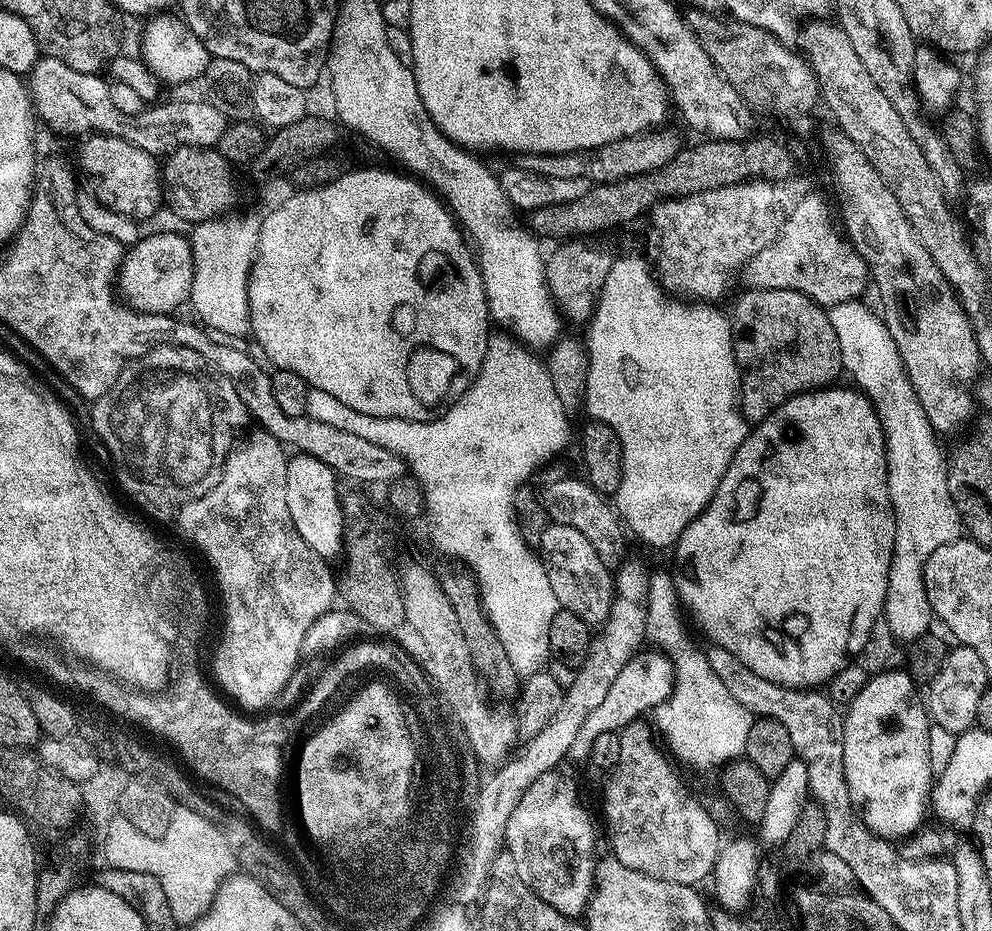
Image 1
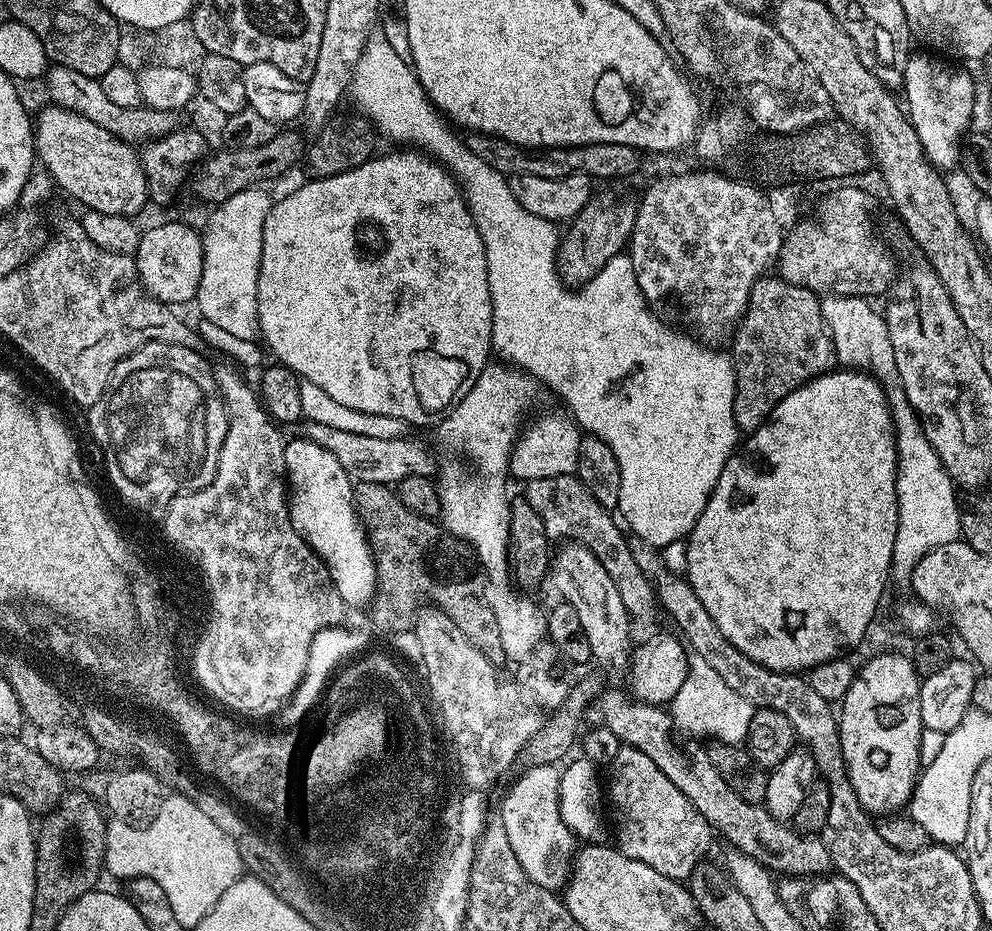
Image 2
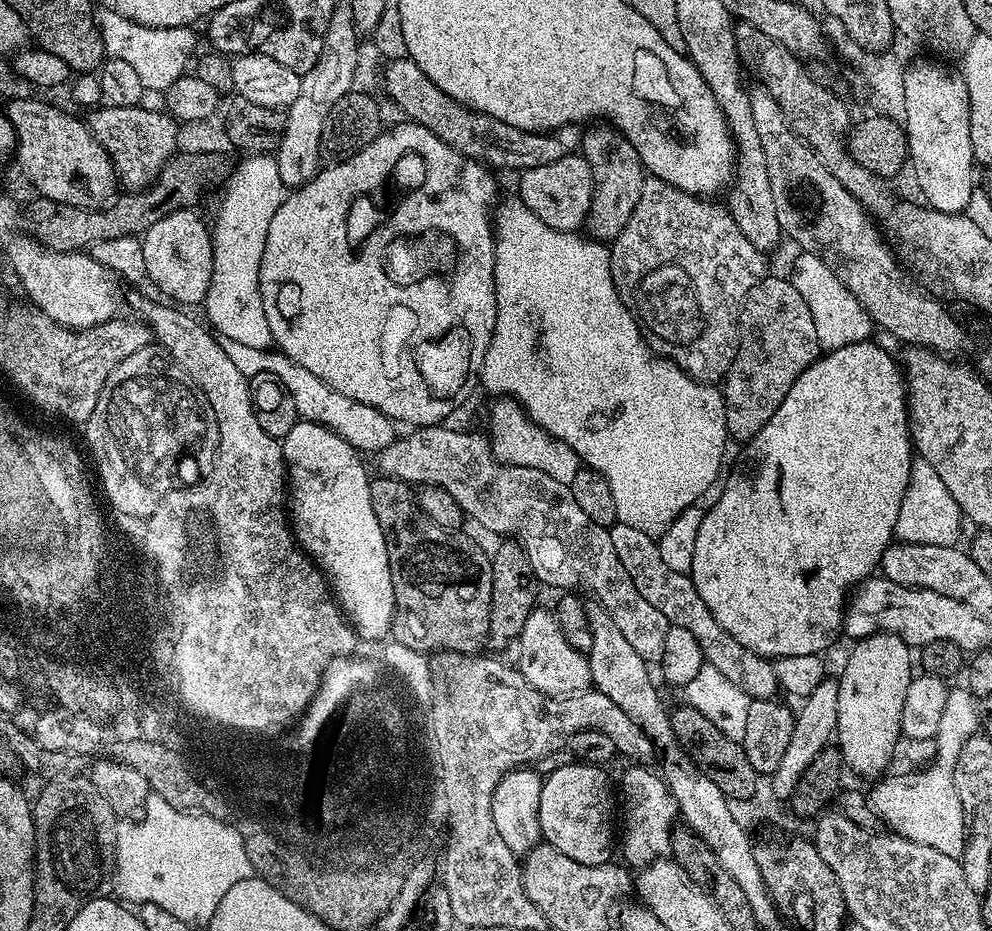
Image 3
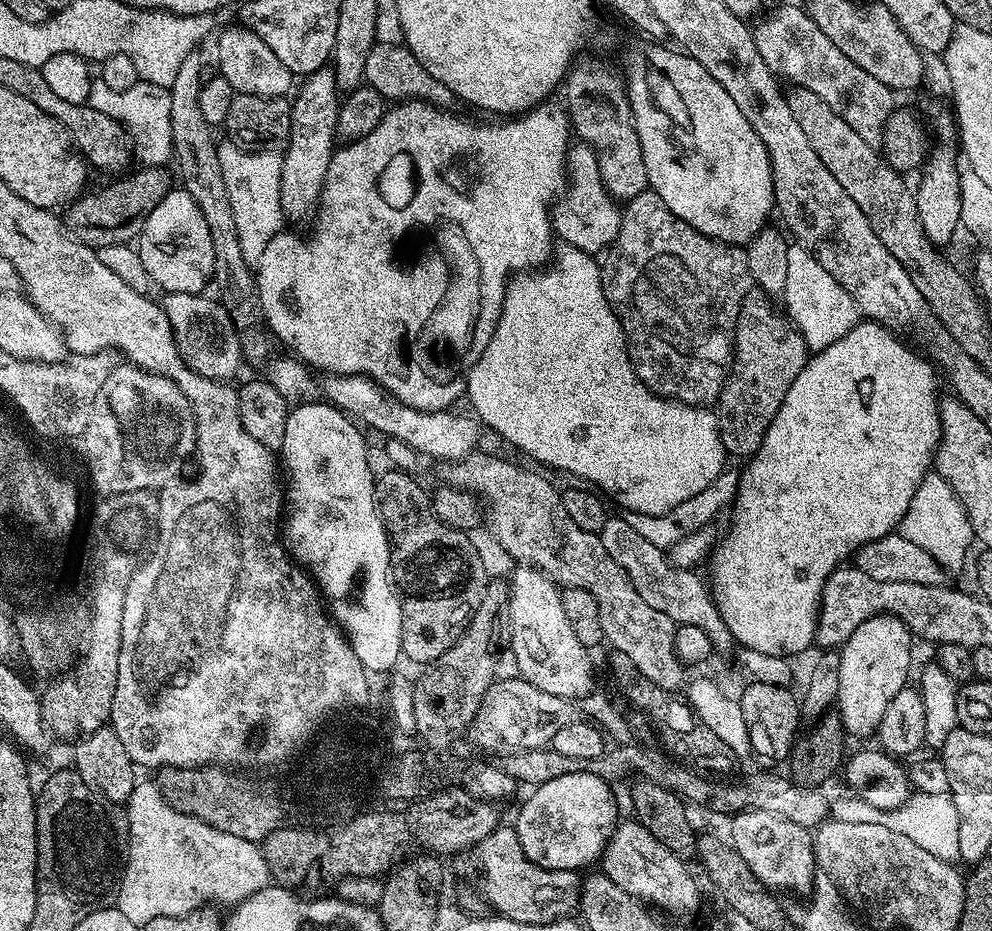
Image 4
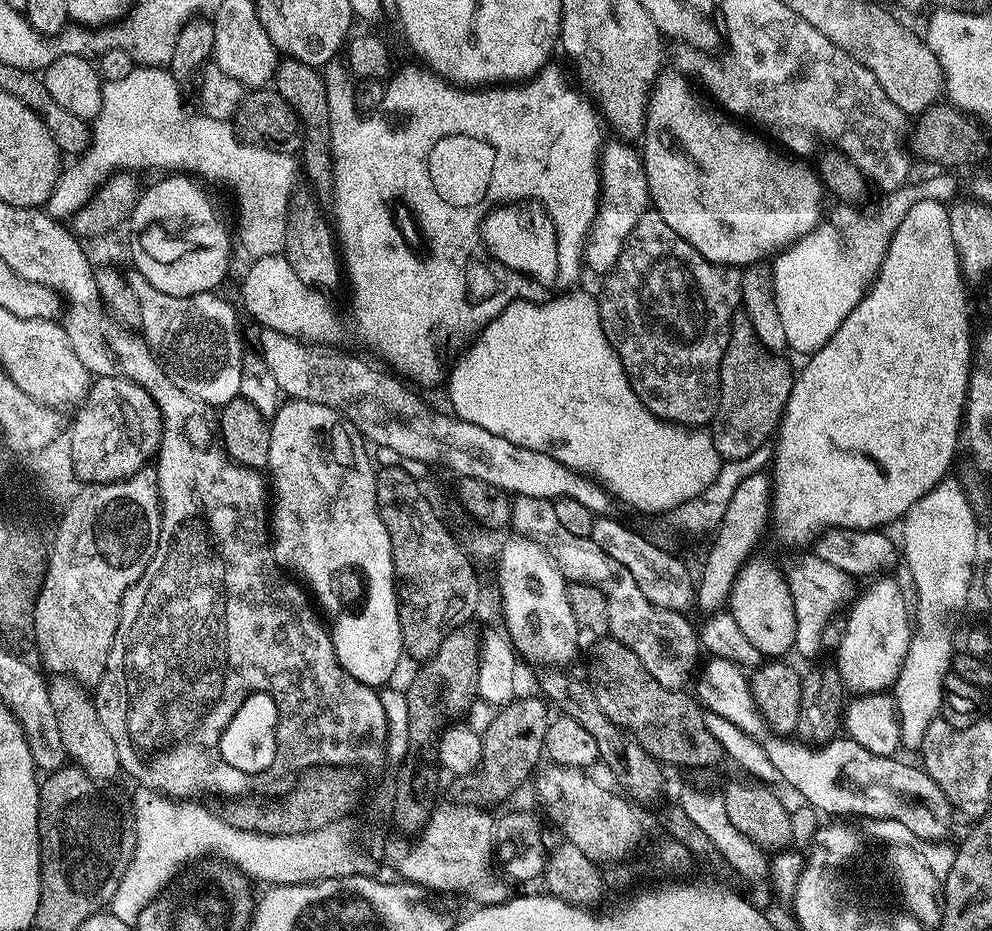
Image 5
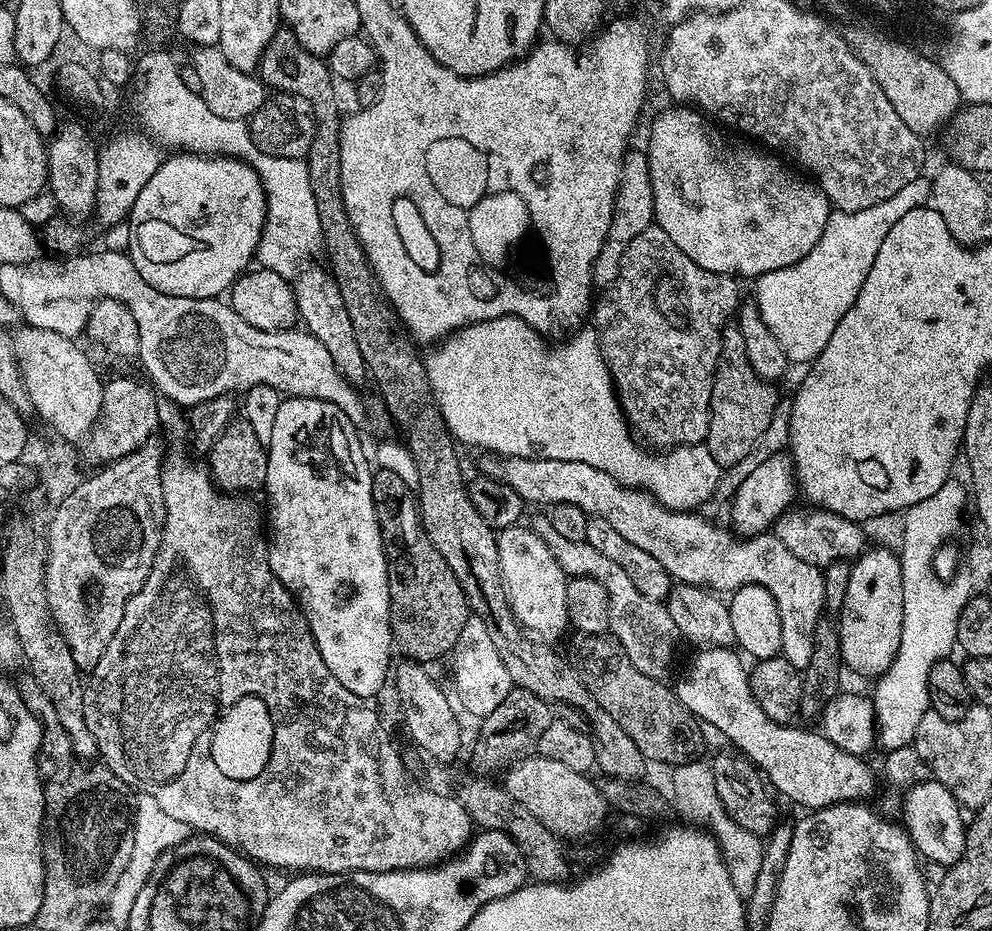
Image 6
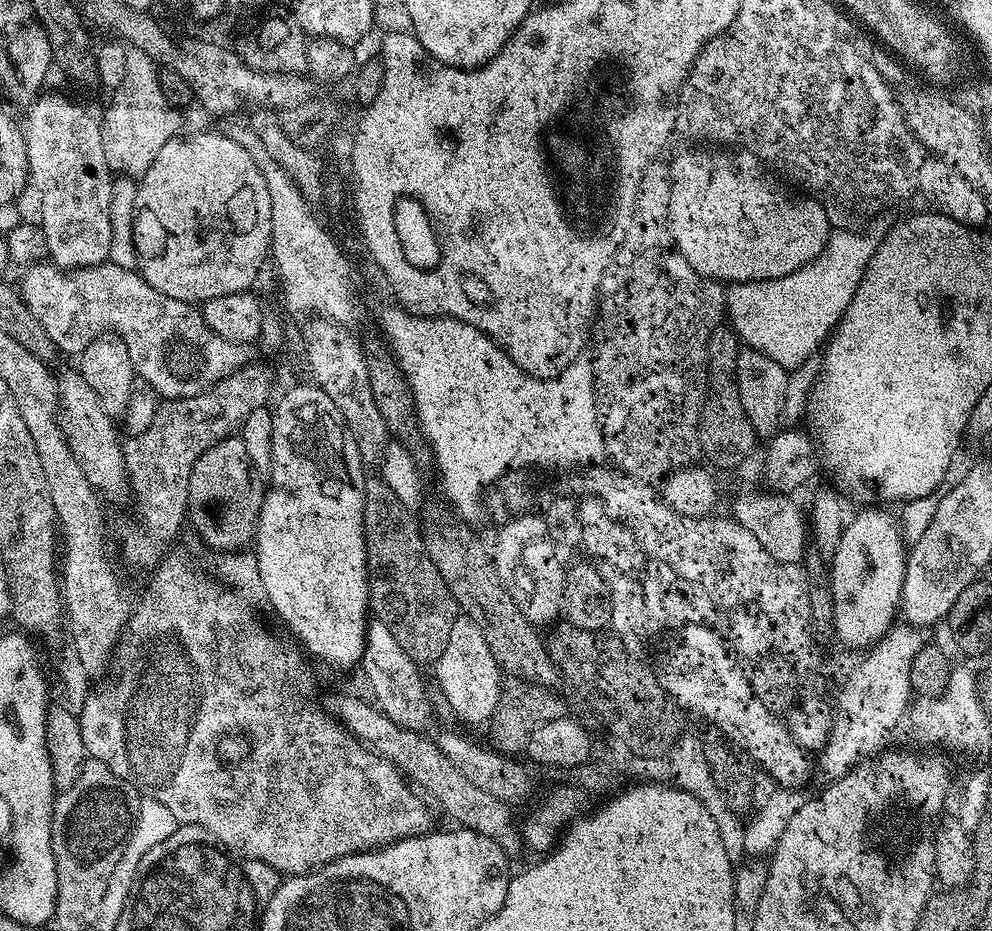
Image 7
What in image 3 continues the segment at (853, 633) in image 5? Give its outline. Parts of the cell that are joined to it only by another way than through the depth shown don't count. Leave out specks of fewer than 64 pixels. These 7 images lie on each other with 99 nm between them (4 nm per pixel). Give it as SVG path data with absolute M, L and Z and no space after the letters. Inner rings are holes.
M878 632L857 639L856 649L844 664L844 673L838 676L838 714L834 733L840 749L840 759L860 776L880 778L889 771L892 755L897 755L902 740L900 723L906 690L914 678L914 652L900 637Z

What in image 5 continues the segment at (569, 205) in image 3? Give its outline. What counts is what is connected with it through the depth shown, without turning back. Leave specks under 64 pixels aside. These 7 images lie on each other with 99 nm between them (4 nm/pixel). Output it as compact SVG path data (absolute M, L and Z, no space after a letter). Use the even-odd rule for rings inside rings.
M612 138L603 145L600 153L600 202L596 206L596 216L592 220L592 228L584 241L582 264L592 272L607 274L618 262L618 254L622 254L622 246L626 238L630 238L630 230L638 226L638 218L649 211L650 197L648 179L644 173L644 161L641 153L636 152L629 143Z

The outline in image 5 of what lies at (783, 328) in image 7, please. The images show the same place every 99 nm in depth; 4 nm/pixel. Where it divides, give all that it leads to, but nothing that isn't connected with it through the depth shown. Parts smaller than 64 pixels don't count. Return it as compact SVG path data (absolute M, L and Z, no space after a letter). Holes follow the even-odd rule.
M940 175L944 176L932 176L922 181L917 188L905 186L896 189L874 216L863 216L852 209L855 207L844 202L837 203L837 208L832 212L836 228L827 222L821 223L810 234L792 241L775 257L772 281L776 290L778 314L782 317L782 326L786 329L791 351L811 354L830 342L834 330L846 322L850 310L858 306L876 279L880 263L888 253L888 243L892 241L902 218L910 214L910 206L923 200L948 202L953 199L951 196L956 192L956 180L952 176L955 175Z

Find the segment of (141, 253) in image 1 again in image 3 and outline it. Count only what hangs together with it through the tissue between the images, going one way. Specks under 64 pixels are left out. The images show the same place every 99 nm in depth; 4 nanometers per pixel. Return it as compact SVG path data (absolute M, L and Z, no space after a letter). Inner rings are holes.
M179 208L174 214L166 214L166 218L154 222L154 226L142 233L142 254L146 258L148 280L156 283L157 290L165 292L169 301L180 306L203 305L210 290L212 233L198 213L196 210Z

